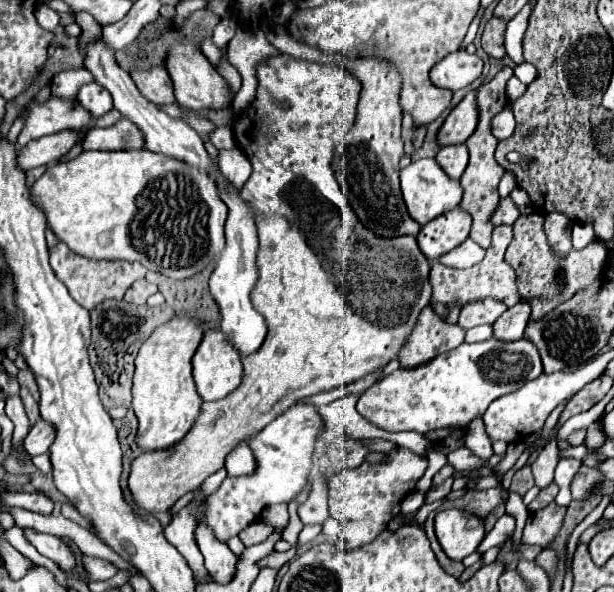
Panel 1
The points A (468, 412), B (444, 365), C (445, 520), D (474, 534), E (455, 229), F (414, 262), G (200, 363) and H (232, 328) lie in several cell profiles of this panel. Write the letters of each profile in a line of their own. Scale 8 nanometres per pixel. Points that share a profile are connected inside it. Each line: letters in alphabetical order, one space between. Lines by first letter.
A B
C D
E
F
G
H

